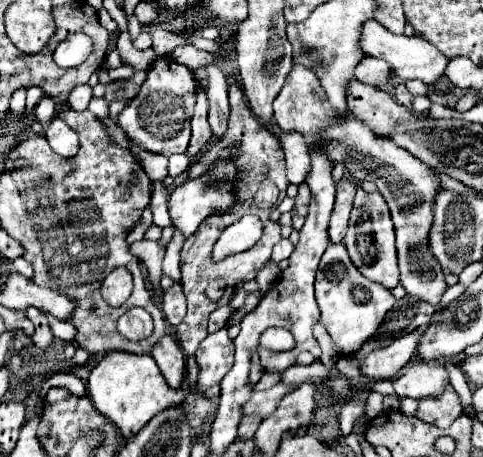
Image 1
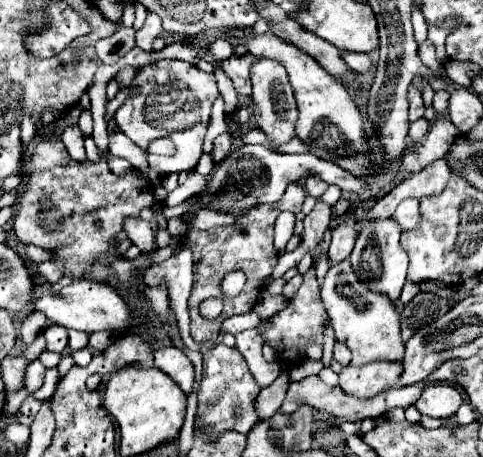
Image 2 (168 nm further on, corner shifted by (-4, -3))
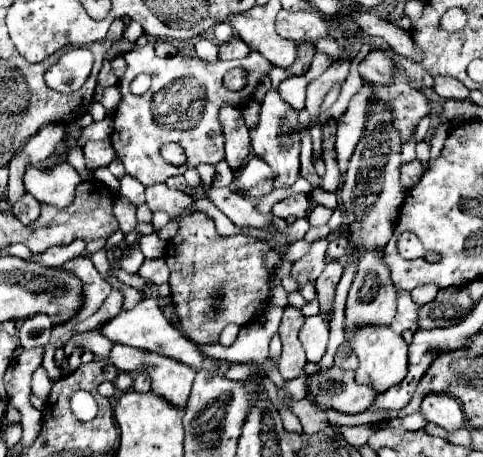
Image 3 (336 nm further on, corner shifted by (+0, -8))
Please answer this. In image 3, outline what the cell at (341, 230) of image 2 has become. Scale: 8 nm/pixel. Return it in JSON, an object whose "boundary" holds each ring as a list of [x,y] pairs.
{"boundary":[[[334,260],[334,262],[326,262],[324,272],[316,280],[316,292],[318,292],[320,308],[322,308],[322,312],[326,316],[330,316],[330,312],[332,312],[334,290],[336,290],[336,284],[338,284],[340,276],[342,276],[342,262],[340,260]]]}

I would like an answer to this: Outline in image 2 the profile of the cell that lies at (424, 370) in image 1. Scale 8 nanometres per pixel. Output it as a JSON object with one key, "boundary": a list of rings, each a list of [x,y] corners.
{"boundary":[[[428,385],[422,391],[416,409],[422,415],[446,419],[448,415],[454,415],[462,403],[462,395],[454,385]]]}

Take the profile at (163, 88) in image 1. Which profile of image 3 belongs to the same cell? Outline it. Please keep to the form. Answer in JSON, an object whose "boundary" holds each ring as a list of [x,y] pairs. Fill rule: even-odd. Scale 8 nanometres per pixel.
{"boundary":[[[148,42],[143,47],[135,46],[131,51],[124,54],[128,72],[120,80],[120,92],[122,102],[116,108],[114,114],[114,134],[112,134],[112,146],[120,160],[124,162],[124,168],[130,176],[138,178],[144,186],[166,182],[170,176],[184,174],[184,170],[194,168],[202,162],[216,164],[224,158],[224,138],[218,122],[218,108],[228,102],[232,106],[246,106],[252,98],[254,86],[262,80],[264,74],[272,68],[272,64],[260,56],[252,54],[244,58],[244,70],[248,78],[248,86],[244,86],[238,92],[230,92],[224,82],[224,70],[226,64],[210,66],[202,62],[200,58],[168,58],[160,60],[154,56],[154,46]],[[141,74],[148,74],[151,77],[149,89],[142,96],[134,96],[130,92],[130,82]],[[164,142],[176,142],[186,150],[188,166],[174,168],[160,156],[160,146]]]}

